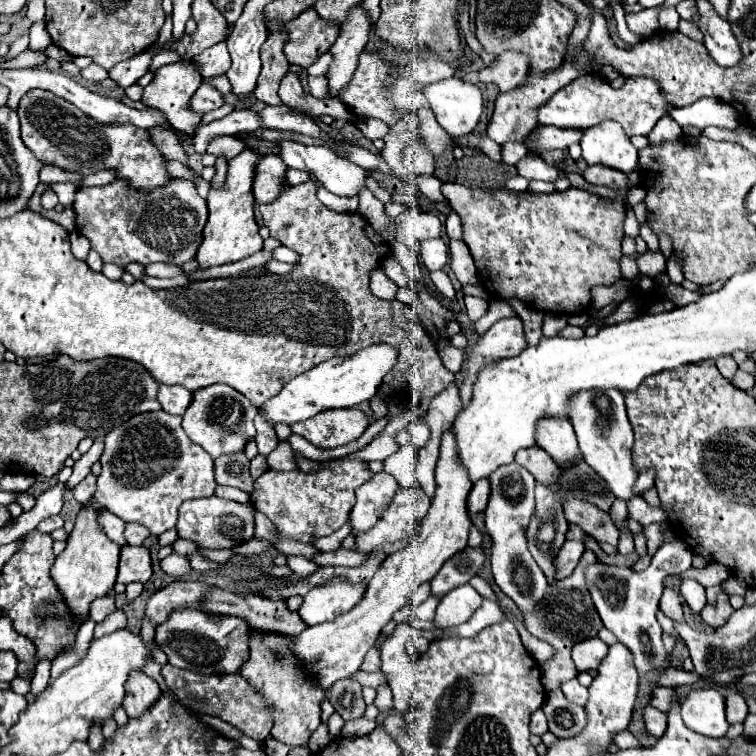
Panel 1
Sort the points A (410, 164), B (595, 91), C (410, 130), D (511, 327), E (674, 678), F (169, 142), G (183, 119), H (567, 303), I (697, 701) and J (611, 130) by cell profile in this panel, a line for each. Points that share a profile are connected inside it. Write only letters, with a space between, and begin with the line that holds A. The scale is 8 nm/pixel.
A C
B
D
E
F
G
H
I
J

